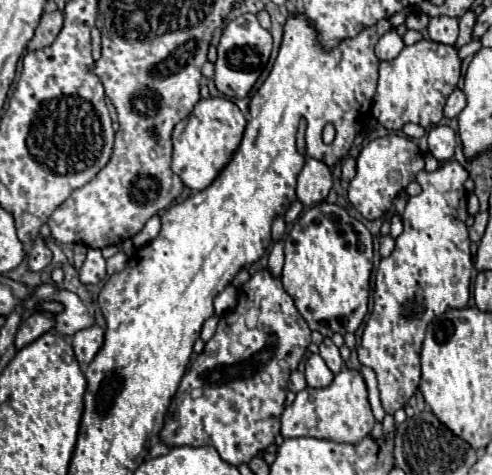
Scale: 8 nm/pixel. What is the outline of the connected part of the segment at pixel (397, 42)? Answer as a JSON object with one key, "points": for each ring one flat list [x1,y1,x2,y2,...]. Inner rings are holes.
{"points":[[392,29,392,31,388,31,386,35,380,37,380,41,376,45,376,55,378,55,380,61,390,61,402,51,402,47,404,47,402,37]]}

